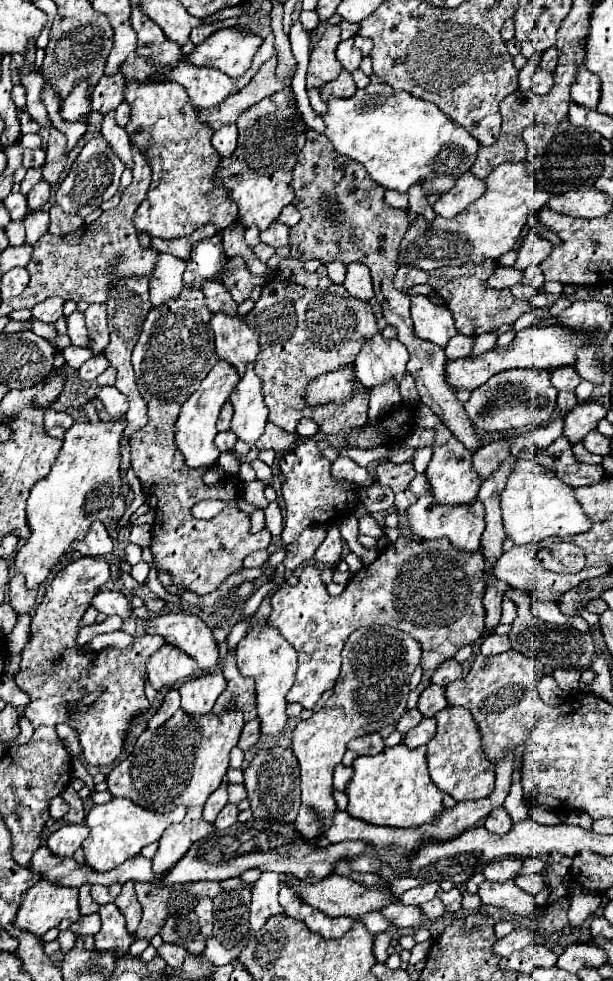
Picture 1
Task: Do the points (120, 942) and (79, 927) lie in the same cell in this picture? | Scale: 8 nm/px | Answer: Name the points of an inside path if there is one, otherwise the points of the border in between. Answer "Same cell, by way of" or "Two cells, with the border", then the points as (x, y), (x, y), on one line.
Two cells, with the border (94, 936), (101, 929), (101, 919), (97, 913)

